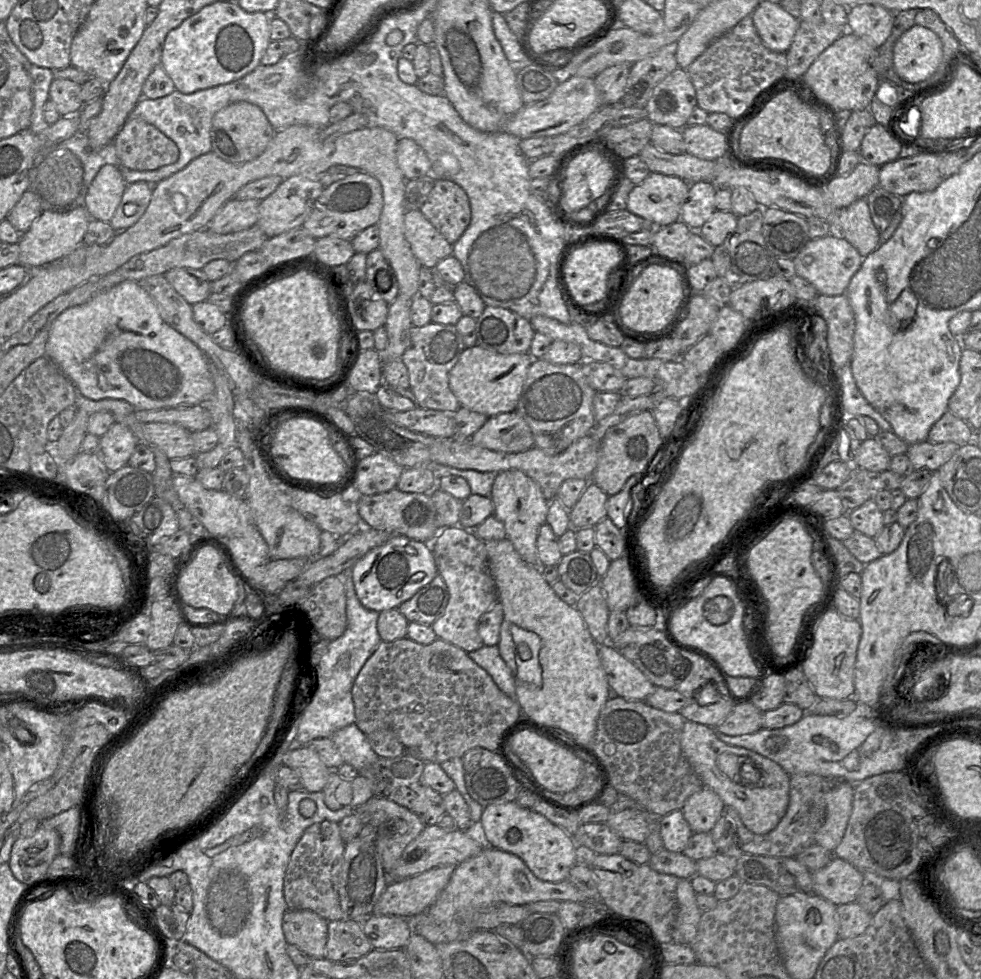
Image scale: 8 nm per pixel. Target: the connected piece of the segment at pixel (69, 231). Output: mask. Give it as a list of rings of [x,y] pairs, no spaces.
[[[77,207],[67,213],[42,211],[30,228],[21,233],[18,241],[20,264],[29,270],[35,270],[69,254],[83,243],[90,219],[85,207]]]

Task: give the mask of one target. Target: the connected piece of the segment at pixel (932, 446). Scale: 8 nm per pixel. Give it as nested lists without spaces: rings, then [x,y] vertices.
[[[924,441],[910,445],[906,452],[911,470],[929,470],[936,472],[949,461],[960,446],[953,442],[930,443]]]

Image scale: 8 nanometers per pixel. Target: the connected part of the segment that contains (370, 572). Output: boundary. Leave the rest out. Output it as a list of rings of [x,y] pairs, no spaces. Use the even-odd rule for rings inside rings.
[[[392,535],[387,542],[370,550],[351,569],[358,600],[364,608],[378,613],[397,609],[437,574],[431,543],[419,542],[404,535]]]

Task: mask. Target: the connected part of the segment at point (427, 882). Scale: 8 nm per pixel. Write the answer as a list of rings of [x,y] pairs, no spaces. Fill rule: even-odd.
[[[439,866],[410,878],[391,881],[376,902],[372,915],[410,918],[425,911],[446,887],[456,866]]]

